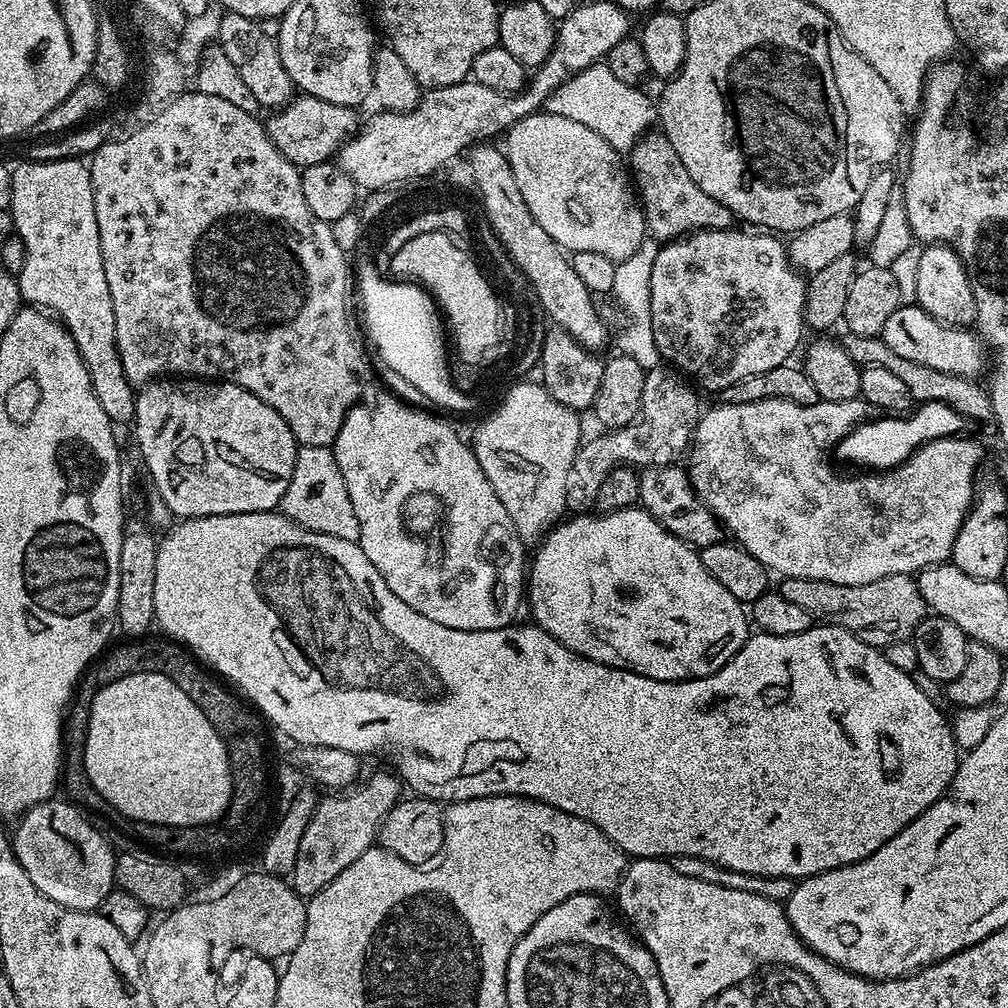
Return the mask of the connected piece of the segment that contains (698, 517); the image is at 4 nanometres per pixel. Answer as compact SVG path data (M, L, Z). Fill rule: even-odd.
M683 467L644 468L639 477L639 507L645 508L671 536L678 537L685 544L691 544L697 550L721 543L722 525L716 515L700 503L692 488L692 481Z

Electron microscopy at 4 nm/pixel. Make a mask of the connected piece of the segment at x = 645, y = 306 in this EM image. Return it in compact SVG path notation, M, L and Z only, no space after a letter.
M645 238L642 246L638 246L638 250L630 254L630 258L619 261L614 270L614 286L610 293L611 299L616 299L625 320L624 329L620 332L619 351L634 358L634 362L638 362L638 366L646 370L659 368L662 364L658 342L654 342L654 326L650 318L650 273L654 271L654 258L658 258L661 246L661 241Z

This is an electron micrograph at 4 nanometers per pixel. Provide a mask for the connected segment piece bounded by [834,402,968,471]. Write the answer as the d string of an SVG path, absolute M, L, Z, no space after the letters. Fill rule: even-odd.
M922 402L912 413L905 416L880 416L870 418L851 427L836 444L835 457L862 470L887 471L904 463L922 445L942 440L948 436L961 435L968 426L967 417L946 403Z

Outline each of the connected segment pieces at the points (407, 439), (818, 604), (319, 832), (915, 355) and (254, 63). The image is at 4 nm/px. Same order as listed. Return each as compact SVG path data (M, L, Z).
M385 395L386 396L376 396L373 400L365 399L363 402L353 406L342 422L342 430L338 430L338 438L334 445L338 470L342 470L342 482L346 482L346 490L350 494L350 502L354 506L354 514L358 514L358 522L360 523L360 538L358 543L360 549L366 554L366 558L370 558L370 562L374 562L374 570L378 570L378 574L382 574L382 578L386 578L386 586L390 586L390 590L394 590L394 594L398 594L398 598L402 598L402 602L406 602L406 606L410 606L410 610L418 610L418 614L426 614L426 618L431 618L433 622L439 622L441 626L450 626L454 630L477 632L478 630L498 630L499 628L509 627L509 625L515 621L512 619L515 618L516 611L519 610L520 604L522 608L522 597L526 592L526 556L524 560L524 548L526 548L525 541L521 540L520 535L516 533L516 527L510 518L510 514L506 514L506 506L502 506L502 502L498 502L498 494L494 494L494 486L490 486L486 474L482 474L482 466L478 466L478 458L472 452L471 443L469 443L465 437L463 440L463 438L460 437L446 421L439 420L436 416L431 416L431 411L425 410L423 407L412 407L411 404L405 403L396 395Z
M894 574L878 578L878 582L866 582L866 586L838 586L834 582L822 582L814 578L781 579L778 590L782 598L794 602L810 614L813 621L836 624L847 632L853 632L871 648L883 650L899 640L915 637L916 627L923 622L926 605L920 585L911 575Z
M391 771L388 772L376 772L373 776L365 775L359 783L343 794L328 794L319 801L302 835L292 872L293 877L331 878L342 874L342 870L346 870L346 866L350 866L354 858L362 858L362 854L366 854L369 848L377 843L380 824L402 798L401 781Z
M906 304L894 310L879 337L886 342L886 346L890 346L890 350L894 350L894 354L910 358L910 362L918 362L920 366L930 366L930 370L976 378L984 368L986 348L975 331L964 326L943 324L916 304Z
M225 11L221 18L221 25L216 34L218 48L224 52L226 58L234 64L242 81L254 94L259 107L267 110L279 110L293 99L294 85L290 74L286 74L286 68L282 66L280 52L276 49L276 41L271 35L263 32L257 21L251 20L237 12Z

